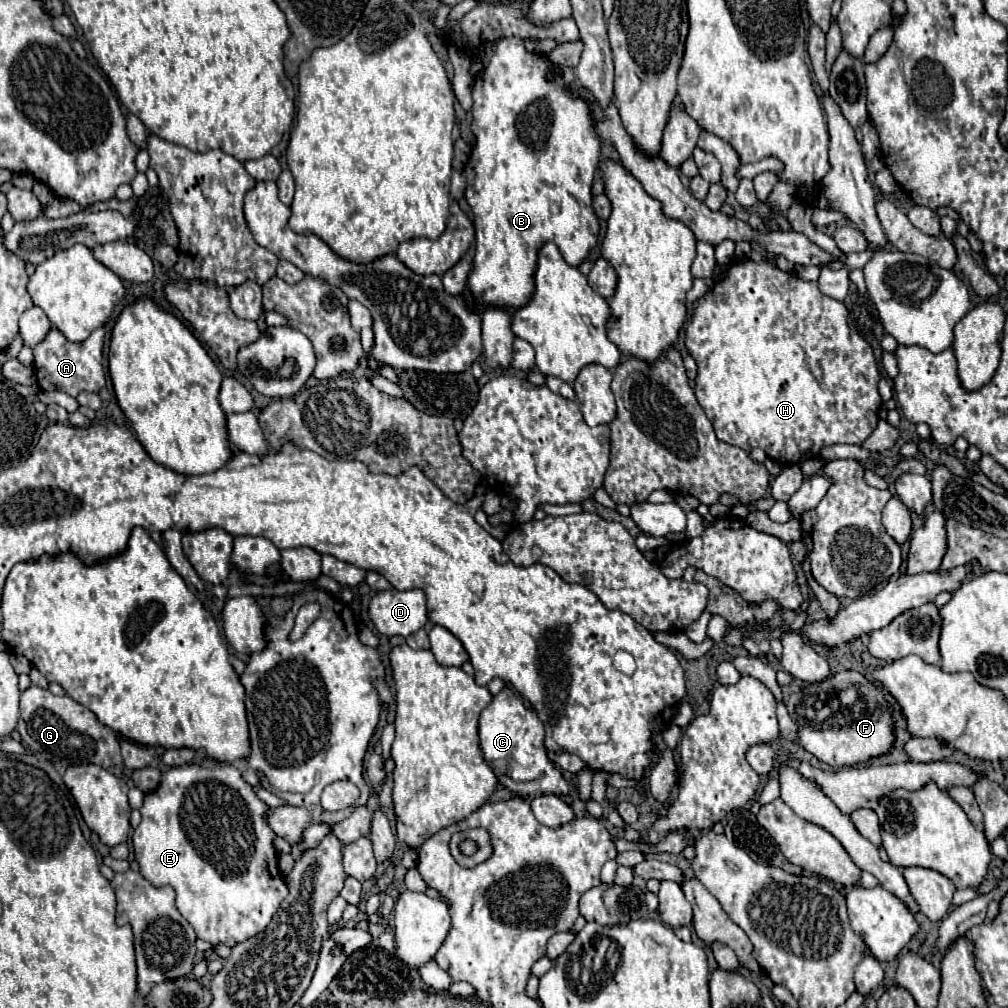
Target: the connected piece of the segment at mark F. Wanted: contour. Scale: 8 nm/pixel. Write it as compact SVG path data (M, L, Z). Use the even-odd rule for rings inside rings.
M842 670L824 682L800 682L800 688L788 696L786 708L800 728L800 746L832 768L856 766L870 758L884 756L894 748L892 706L886 702L884 690L858 672ZM850 686L856 686L862 696L854 704L844 704L842 694Z

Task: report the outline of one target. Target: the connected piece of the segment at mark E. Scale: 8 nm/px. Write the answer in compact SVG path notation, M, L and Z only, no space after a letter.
M184 764L184 766L174 766L174 768L168 768L164 774L162 774L162 780L158 784L158 788L154 792L148 792L144 796L144 804L140 808L142 812L142 822L140 826L132 832L132 842L134 842L134 854L136 854L136 860L140 864L140 874L150 880L154 886L172 886L176 890L176 908L178 912L192 924L194 932L198 938L210 942L212 946L216 944L226 944L226 946L236 946L252 936L256 936L258 932L262 932L274 912L280 908L282 900L288 896L288 886L286 886L286 880L284 880L284 874L280 872L278 868L278 852L274 848L274 830L270 828L270 824L266 822L266 814L268 814L268 806L256 796L254 788L242 778L242 772L232 766L232 764L218 764L218 766L212 766L212 768L202 768L202 766L196 766L196 764Z

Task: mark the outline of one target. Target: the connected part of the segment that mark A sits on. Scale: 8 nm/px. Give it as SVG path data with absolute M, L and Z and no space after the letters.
M52 328L46 338L34 348L34 368L36 380L42 390L60 390L70 396L78 396L82 390L100 392L104 388L106 376L102 368L102 348L104 348L104 328L94 330L84 342L68 342L58 328Z

